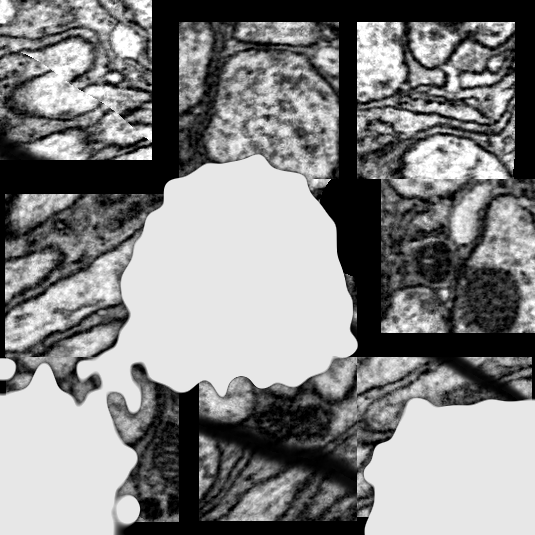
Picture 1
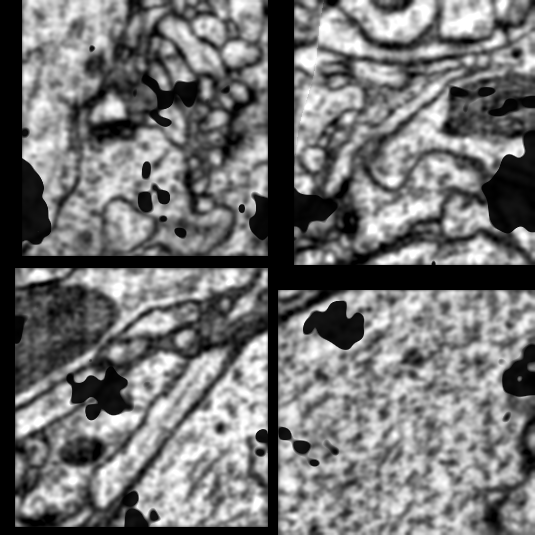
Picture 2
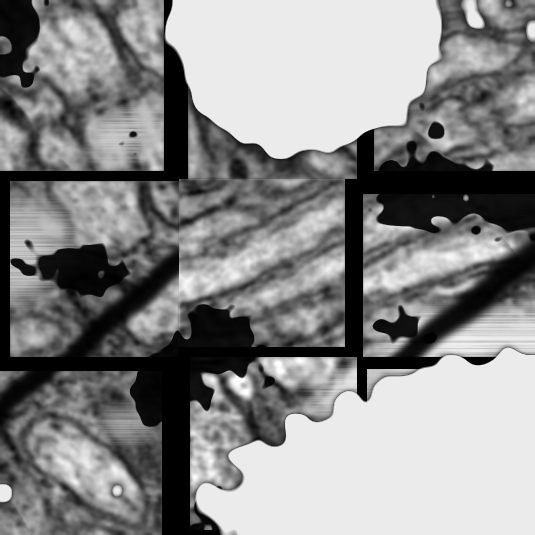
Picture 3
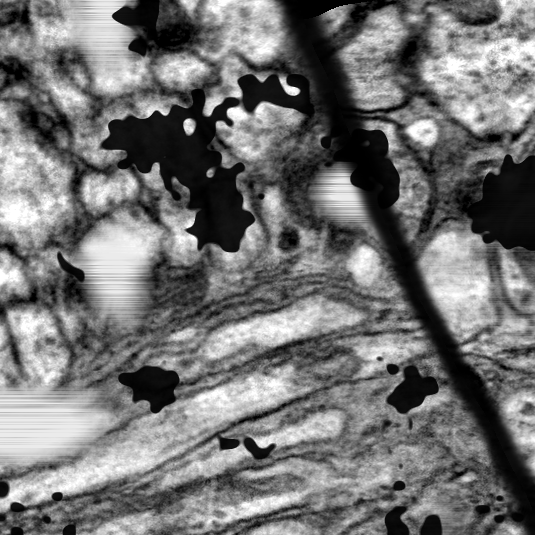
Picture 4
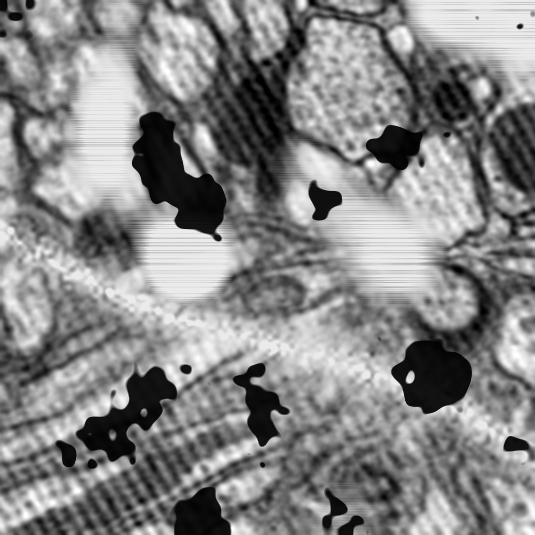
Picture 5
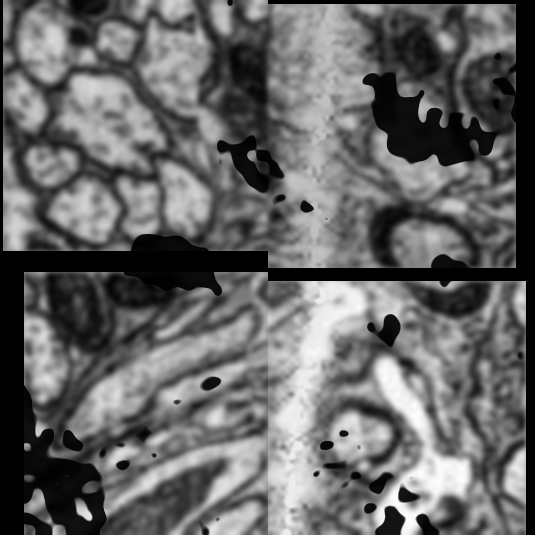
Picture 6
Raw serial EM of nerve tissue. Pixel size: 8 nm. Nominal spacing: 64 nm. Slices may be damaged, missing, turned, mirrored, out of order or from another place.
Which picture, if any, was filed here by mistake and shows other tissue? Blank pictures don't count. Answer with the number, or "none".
2

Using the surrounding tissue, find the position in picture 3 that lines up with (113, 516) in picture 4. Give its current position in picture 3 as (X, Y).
(283, 303)

